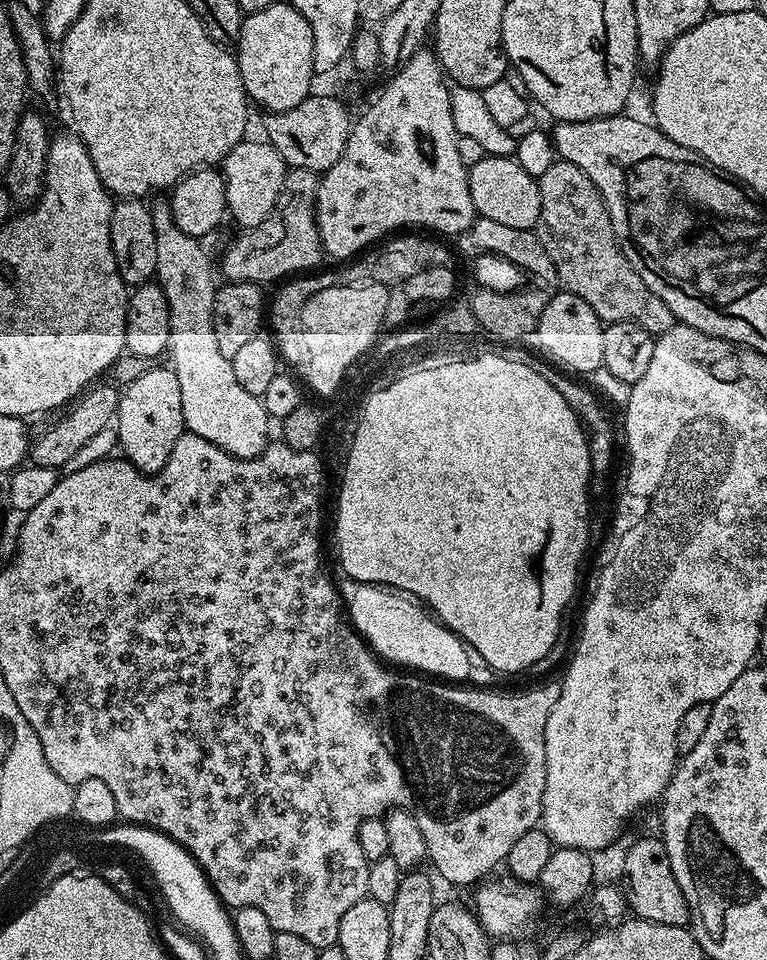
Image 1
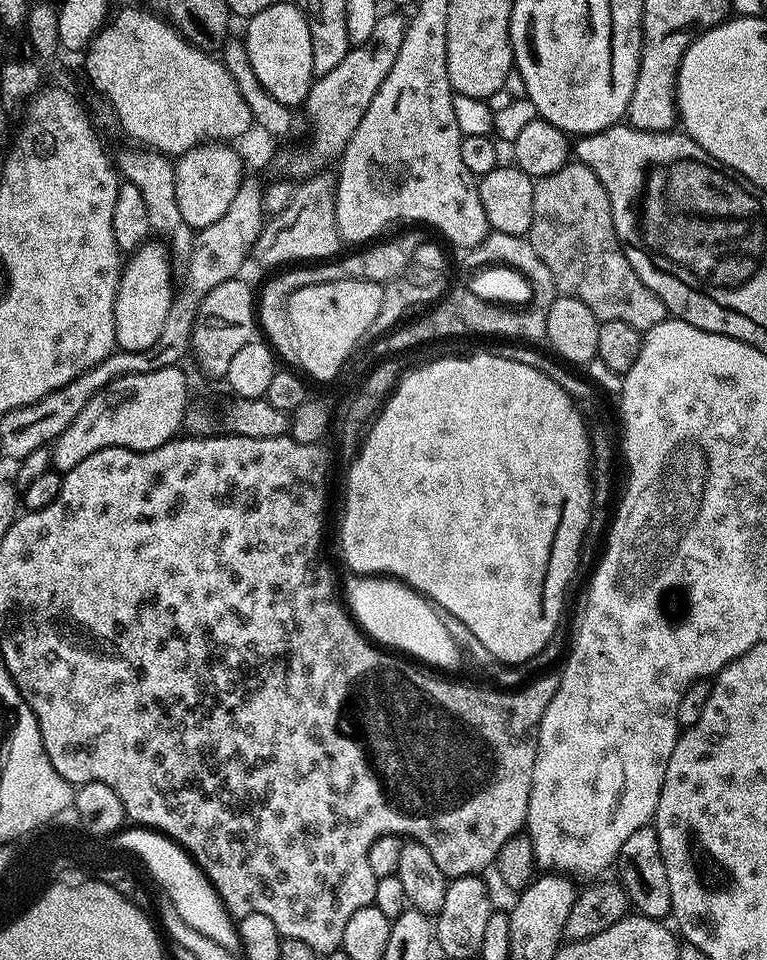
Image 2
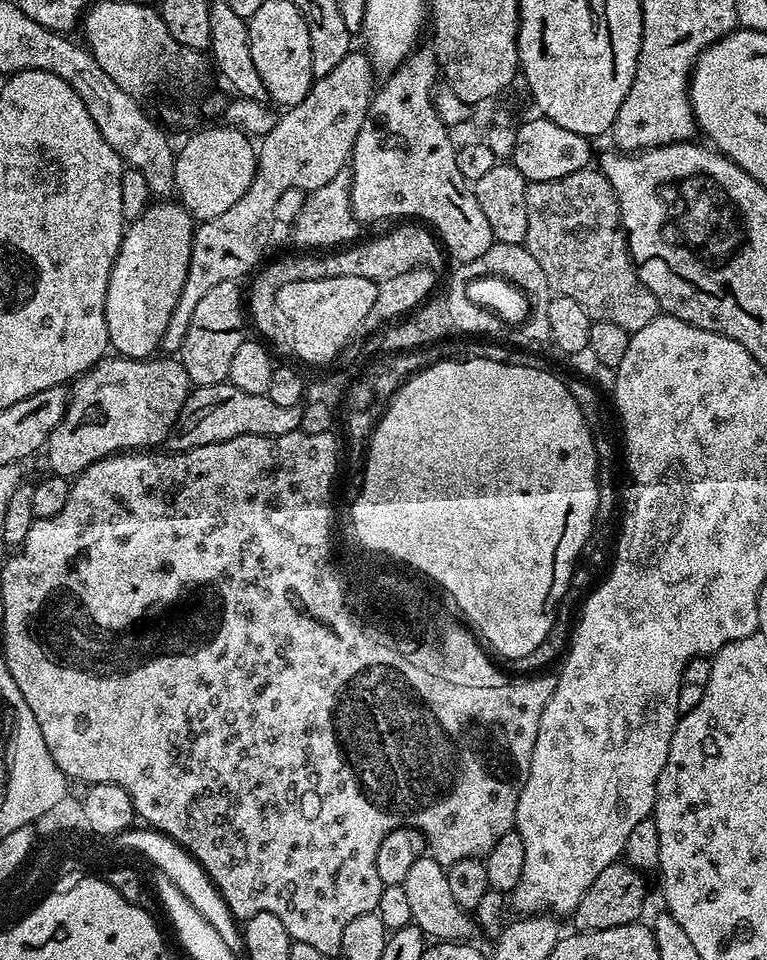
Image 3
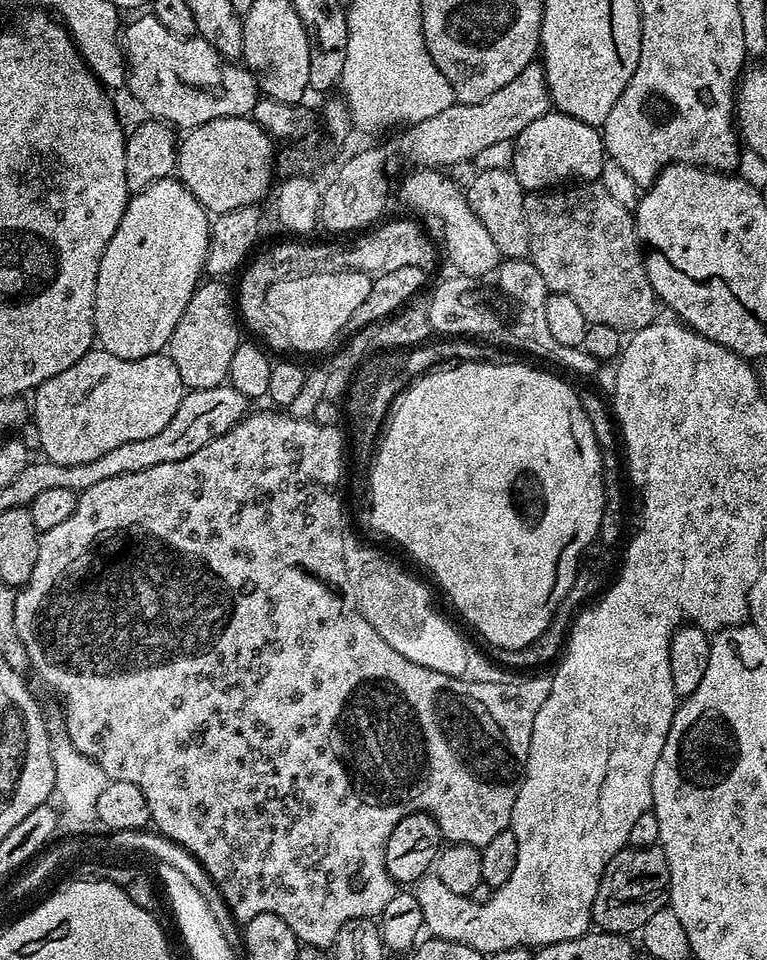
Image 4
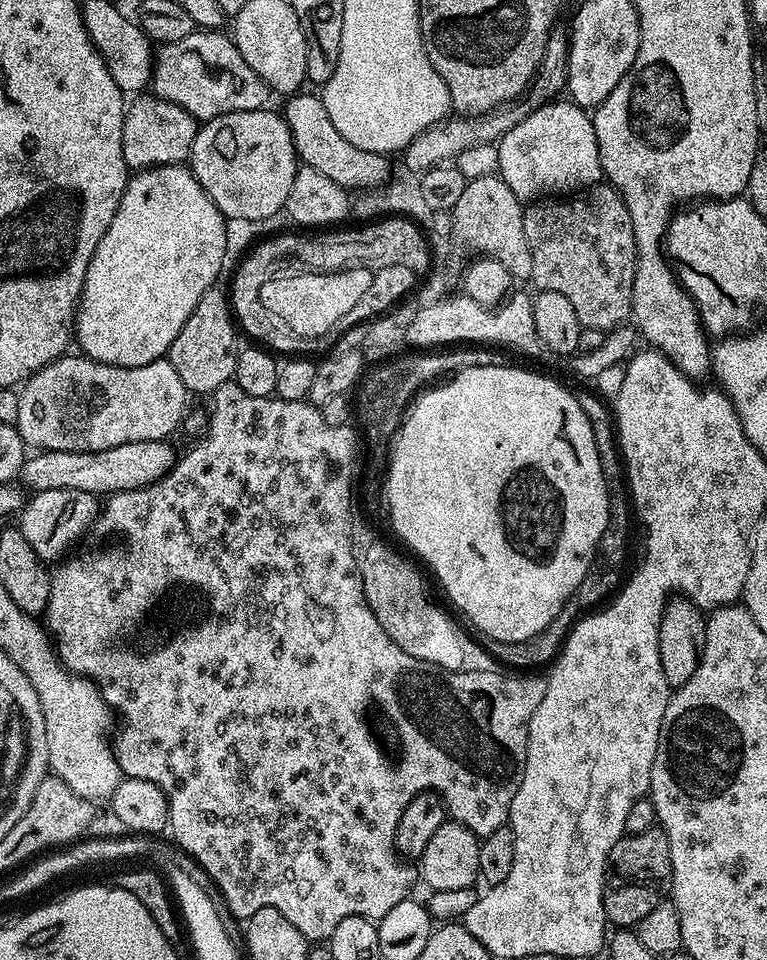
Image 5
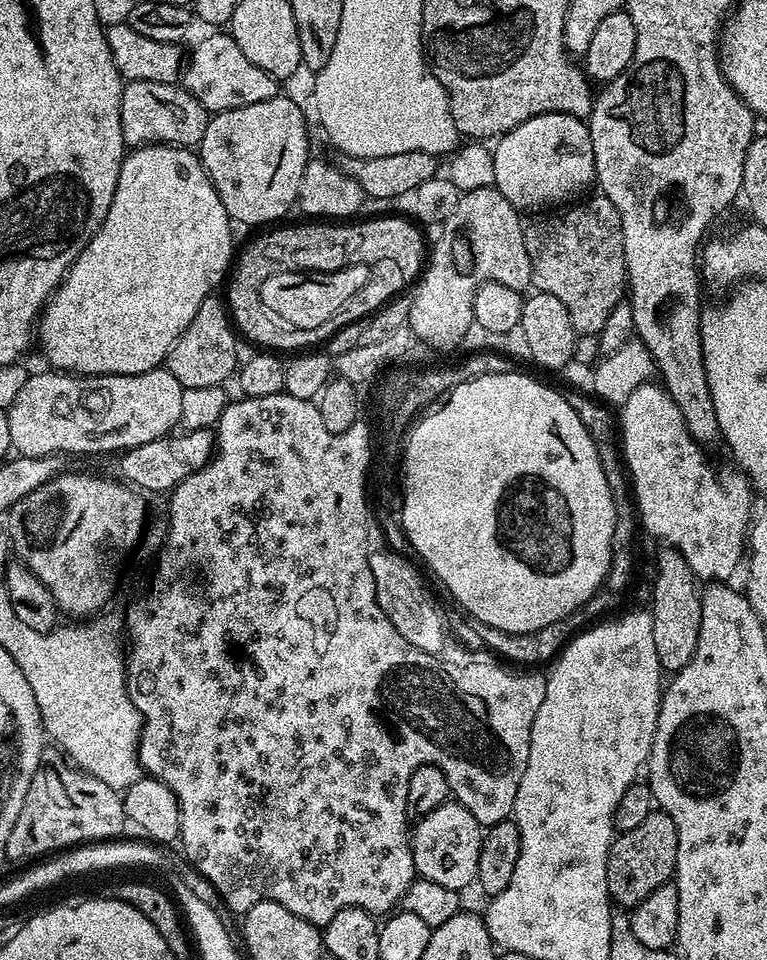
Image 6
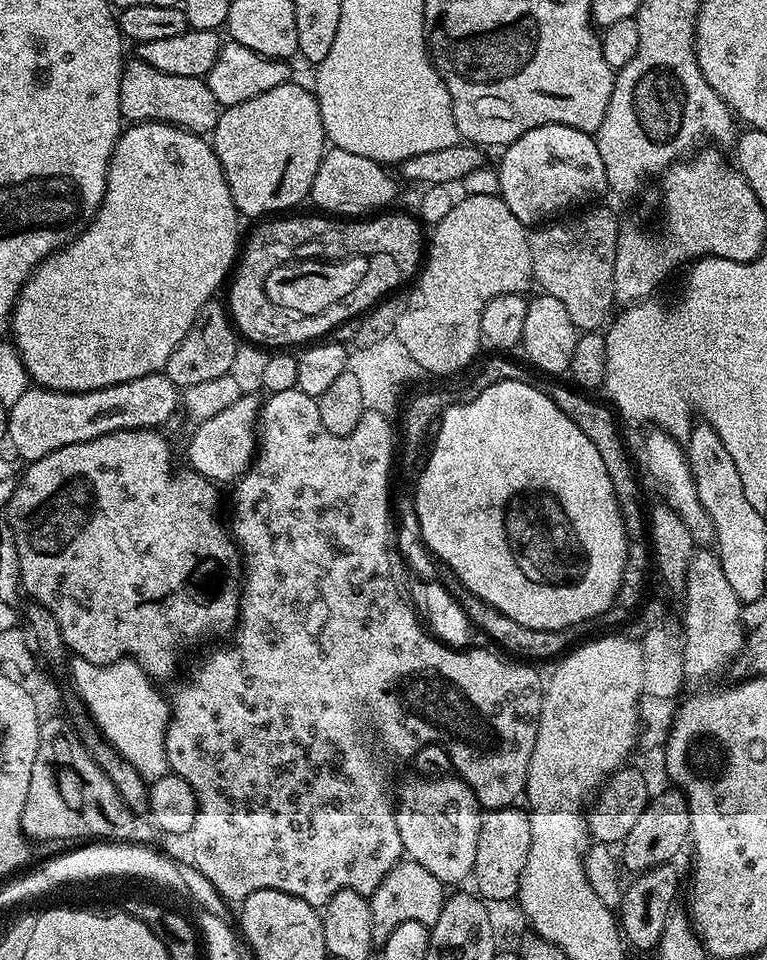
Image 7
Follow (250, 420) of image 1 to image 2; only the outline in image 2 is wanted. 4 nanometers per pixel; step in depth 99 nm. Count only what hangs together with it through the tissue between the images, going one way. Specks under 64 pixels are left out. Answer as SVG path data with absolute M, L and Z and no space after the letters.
M133 149L124 151L120 156L117 155L116 164L119 173L127 183L137 186L141 191L153 233L157 237L162 236L160 238L175 259L186 260L193 250L195 231L182 221L182 214L178 211L178 200L175 197L176 185L174 184L175 163L164 153L155 150Z

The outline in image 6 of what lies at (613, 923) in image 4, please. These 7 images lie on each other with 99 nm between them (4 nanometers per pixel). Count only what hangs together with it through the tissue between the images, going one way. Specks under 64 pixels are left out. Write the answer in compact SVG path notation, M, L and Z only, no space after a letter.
M659 810L646 814L645 820L634 830L620 832L608 851L608 895L613 905L631 910L658 886L669 883L676 874L678 858L678 826Z

